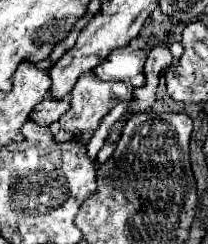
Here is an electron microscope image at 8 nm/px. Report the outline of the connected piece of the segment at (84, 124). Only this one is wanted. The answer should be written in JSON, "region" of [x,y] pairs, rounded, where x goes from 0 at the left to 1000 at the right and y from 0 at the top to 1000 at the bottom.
{"region":[[[423,295],[356,344],[337,451],[288,484],[288,508],[317,541],[375,533],[385,557],[433,557],[567,418],[644,402],[635,377],[635,344],[490,336],[452,295]]]}

